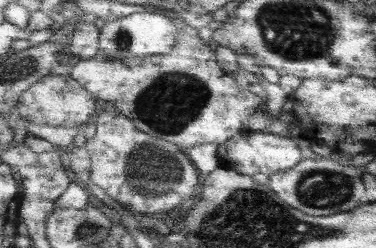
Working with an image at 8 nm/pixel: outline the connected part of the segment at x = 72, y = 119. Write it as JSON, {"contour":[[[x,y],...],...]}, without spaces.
{"contour":[[[70,74],[44,76],[23,92],[16,107],[22,119],[40,125],[57,124],[57,126],[79,127],[92,122],[99,114],[97,99]]]}

